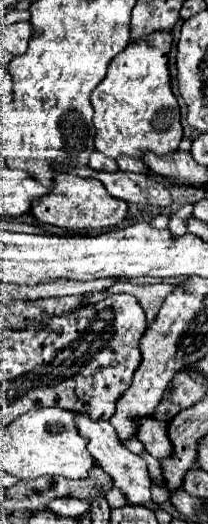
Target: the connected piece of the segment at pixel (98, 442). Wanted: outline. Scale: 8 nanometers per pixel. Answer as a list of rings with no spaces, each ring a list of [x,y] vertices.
[[[76,415],[76,427],[82,437],[88,437],[88,451],[96,459],[98,467],[102,467],[112,479],[114,487],[118,487],[130,505],[146,505],[152,501],[150,497],[150,473],[146,461],[140,455],[128,451],[122,443],[118,443],[118,435],[108,421],[92,421],[88,415]]]

